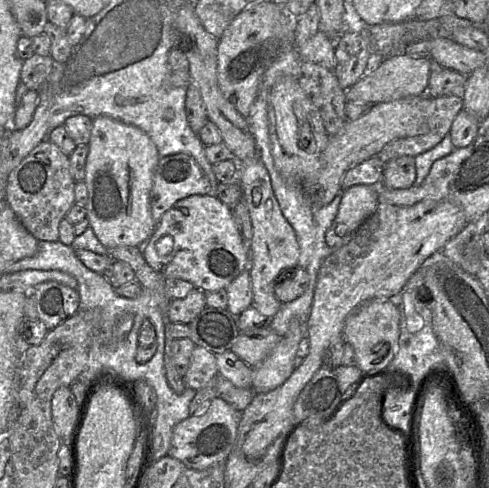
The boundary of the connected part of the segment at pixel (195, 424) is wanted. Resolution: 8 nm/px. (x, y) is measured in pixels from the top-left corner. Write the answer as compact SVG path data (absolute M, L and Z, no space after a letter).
M214 398L199 414L190 415L174 427L168 455L195 470L225 464L237 439L241 414L224 400Z

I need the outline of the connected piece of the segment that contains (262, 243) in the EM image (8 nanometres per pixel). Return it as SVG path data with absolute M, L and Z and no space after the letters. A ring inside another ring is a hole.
M259 158L251 163L238 163L238 183L252 224L248 271L251 276L253 306L272 319L282 304L274 295L276 278L288 273L286 271L289 268L297 267L299 244L293 228L281 212L269 174Z

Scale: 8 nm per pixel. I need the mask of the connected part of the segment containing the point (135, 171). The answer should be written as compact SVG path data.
M108 116L93 118L84 183L88 191L86 219L96 237L108 250L117 246L142 247L154 232L157 221L152 217L150 192L160 155L152 139L140 128Z

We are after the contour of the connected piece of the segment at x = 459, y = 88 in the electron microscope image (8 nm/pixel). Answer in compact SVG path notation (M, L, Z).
M435 64L430 73L428 86L422 95L429 97L464 96L467 76L456 70Z

